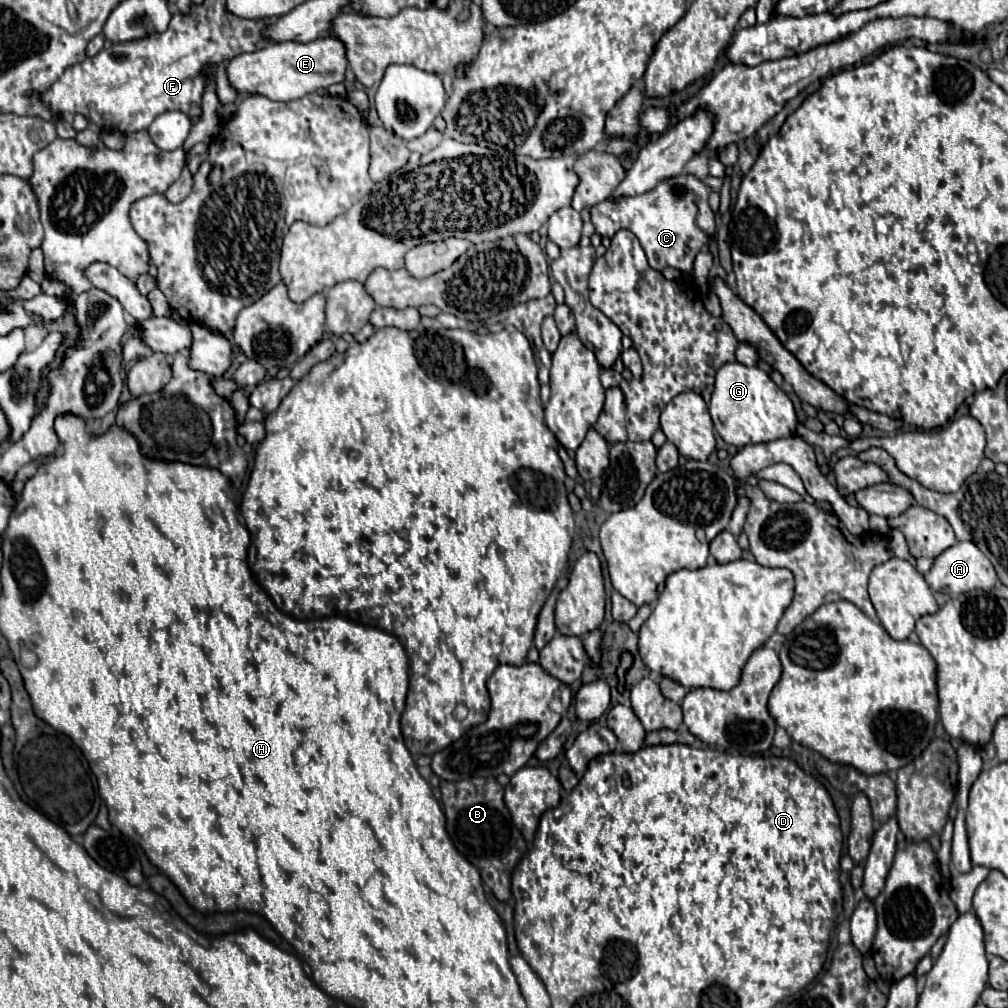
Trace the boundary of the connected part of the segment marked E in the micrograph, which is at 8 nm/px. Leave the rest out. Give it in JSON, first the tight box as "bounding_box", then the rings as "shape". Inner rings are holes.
{"bounding_box":[227,34,345,100],"shape":[[[333,34],[321,36],[313,42],[271,42],[269,46],[251,52],[251,54],[239,54],[227,64],[229,82],[237,88],[241,94],[263,94],[269,100],[297,100],[303,98],[309,92],[315,92],[317,88],[327,88],[335,82],[345,80],[345,44],[335,38]]]}

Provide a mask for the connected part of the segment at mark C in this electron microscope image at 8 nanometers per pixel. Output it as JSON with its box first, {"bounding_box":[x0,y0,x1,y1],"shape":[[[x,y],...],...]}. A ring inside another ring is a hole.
{"bounding_box":[591,174,709,274],"shape":[[[681,174],[667,180],[661,180],[651,192],[641,196],[621,196],[609,198],[591,208],[591,222],[595,224],[595,232],[599,236],[613,236],[617,230],[631,230],[649,260],[649,266],[655,270],[677,268],[685,274],[693,270],[693,260],[697,250],[707,246],[709,236],[695,224],[697,218],[697,194],[689,188],[689,180],[697,180],[693,174]]]}

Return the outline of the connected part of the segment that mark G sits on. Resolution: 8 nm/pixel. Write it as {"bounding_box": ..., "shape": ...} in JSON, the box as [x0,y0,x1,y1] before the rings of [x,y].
{"bounding_box":[709,362,797,448],"shape":[[[729,362],[717,370],[709,412],[719,436],[727,444],[739,448],[745,444],[789,438],[797,428],[797,414],[789,396],[771,380],[767,372],[741,362]]]}

